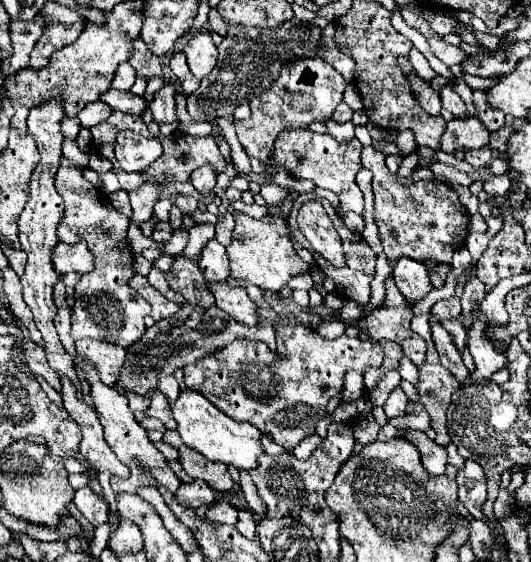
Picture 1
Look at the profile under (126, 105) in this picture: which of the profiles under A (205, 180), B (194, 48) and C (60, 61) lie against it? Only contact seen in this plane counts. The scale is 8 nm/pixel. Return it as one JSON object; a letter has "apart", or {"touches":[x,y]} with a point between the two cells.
{"A":"apart","B":"apart","C":{"touches":[104,92]}}

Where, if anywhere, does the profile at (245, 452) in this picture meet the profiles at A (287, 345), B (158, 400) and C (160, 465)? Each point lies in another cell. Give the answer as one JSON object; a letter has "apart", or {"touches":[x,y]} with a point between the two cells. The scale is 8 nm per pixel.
{"A":{"touches":[224,412]},"B":{"touches":[173,417]},"C":"apart"}

